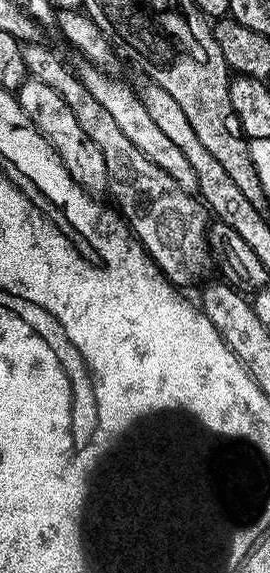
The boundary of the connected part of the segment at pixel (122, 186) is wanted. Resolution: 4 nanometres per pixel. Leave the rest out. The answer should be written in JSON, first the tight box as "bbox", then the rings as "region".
{"bbox":[23,41,212,289],"region":[[[30,41],[23,46],[26,70],[33,78],[44,81],[44,85],[52,85],[52,89],[56,89],[56,93],[68,101],[68,109],[76,113],[76,121],[80,121],[84,133],[88,133],[88,137],[96,141],[100,153],[104,153],[109,194],[114,194],[118,202],[117,210],[130,224],[130,230],[142,248],[175,287],[187,289],[193,283],[201,284],[212,268],[208,211],[201,198],[180,189],[180,185],[176,185],[176,181],[172,181],[172,177],[168,177],[160,165],[148,161],[148,157],[144,157],[144,153],[140,153],[140,149],[136,149],[136,145],[124,137],[120,125],[116,125],[108,109],[104,109],[104,105],[100,105],[100,101],[88,93],[81,78],[66,68],[65,61],[52,48],[41,47],[40,44]]]}

